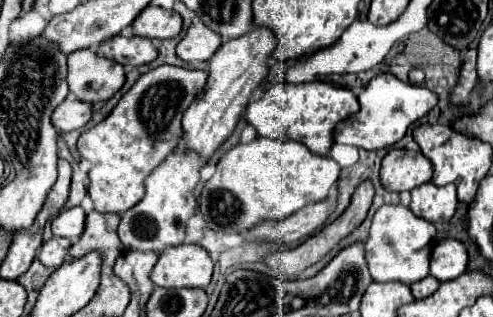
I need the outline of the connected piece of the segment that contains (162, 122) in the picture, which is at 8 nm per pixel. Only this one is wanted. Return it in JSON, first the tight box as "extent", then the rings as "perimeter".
{"extent":[79,66,207,212],"perimeter":[[[159,66],[143,74],[133,88],[119,100],[113,112],[79,136],[81,158],[93,162],[89,170],[89,196],[97,212],[125,212],[145,194],[145,178],[165,160],[183,136],[181,116],[189,104],[203,92],[207,74],[179,66]]]}

